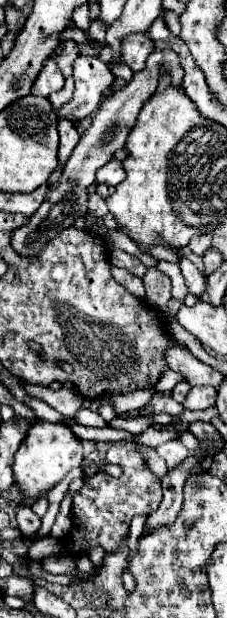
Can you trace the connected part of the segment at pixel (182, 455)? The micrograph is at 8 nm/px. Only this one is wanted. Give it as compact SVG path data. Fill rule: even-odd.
M168 441L156 447L156 453L164 457L168 469L174 469L174 465L182 465L182 461L188 457L188 449L182 445L182 441Z

